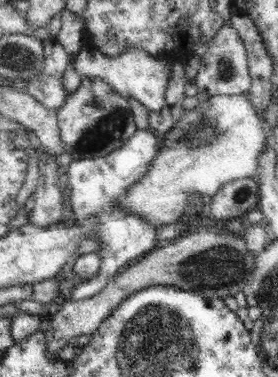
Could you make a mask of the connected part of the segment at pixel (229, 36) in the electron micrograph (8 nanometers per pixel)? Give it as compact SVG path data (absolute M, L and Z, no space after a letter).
M224 23L210 40L207 51L202 55L194 82L200 94L206 94L210 98L214 95L242 94L250 90L252 77L249 73L246 45L232 23Z

